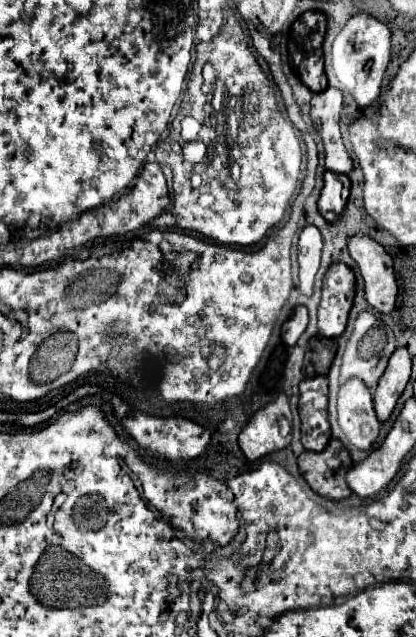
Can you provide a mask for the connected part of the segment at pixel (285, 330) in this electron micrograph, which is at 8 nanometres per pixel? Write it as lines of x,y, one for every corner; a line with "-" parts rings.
296,306
292,316
282,324
282,340
288,346
294,346
294,342
300,338
306,326
308,326
308,310
306,306

